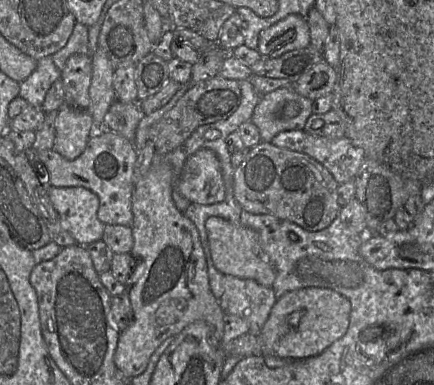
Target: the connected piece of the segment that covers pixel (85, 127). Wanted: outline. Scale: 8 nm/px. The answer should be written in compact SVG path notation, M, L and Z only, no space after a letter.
M64 103L55 120L53 150L67 160L76 159L86 148L93 124L87 110L72 108Z

